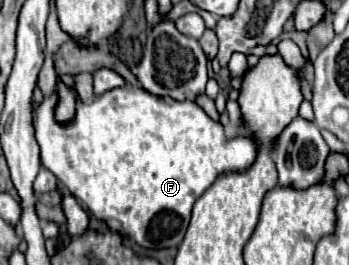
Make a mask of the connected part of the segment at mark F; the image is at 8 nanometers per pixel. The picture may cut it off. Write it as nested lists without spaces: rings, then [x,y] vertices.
[[[119,87],[95,97],[93,103],[77,105],[77,115],[69,125],[59,125],[53,117],[57,95],[45,97],[33,113],[35,139],[41,147],[41,163],[63,183],[81,203],[111,231],[133,239],[145,249],[179,247],[187,231],[193,203],[221,175],[249,169],[257,155],[259,143],[247,135],[227,137],[219,121],[213,121],[195,101],[173,101],[155,97],[145,89]]]

